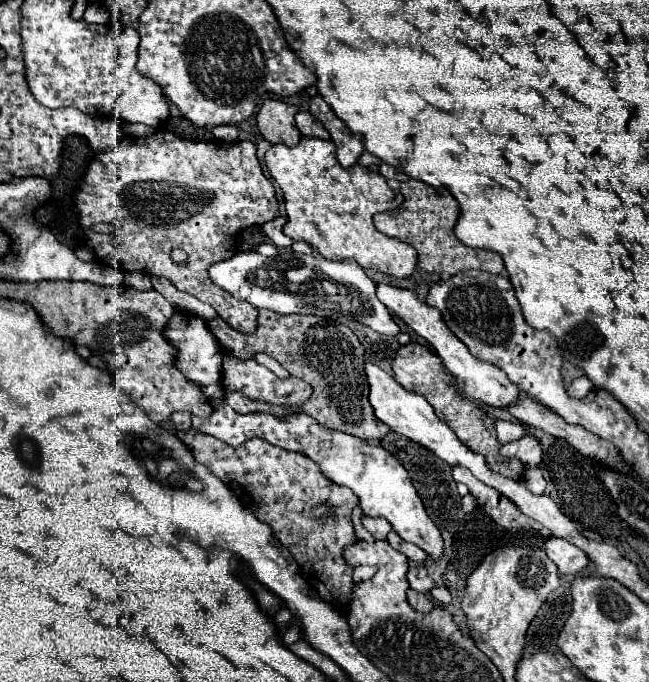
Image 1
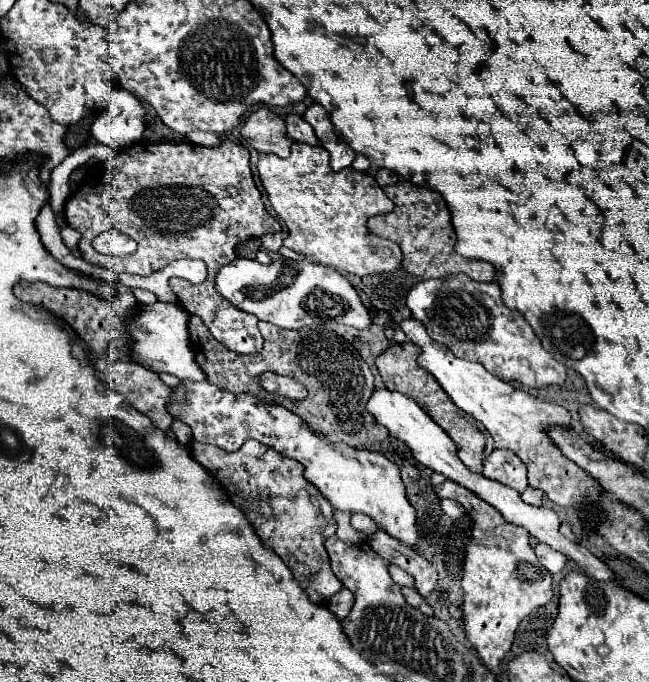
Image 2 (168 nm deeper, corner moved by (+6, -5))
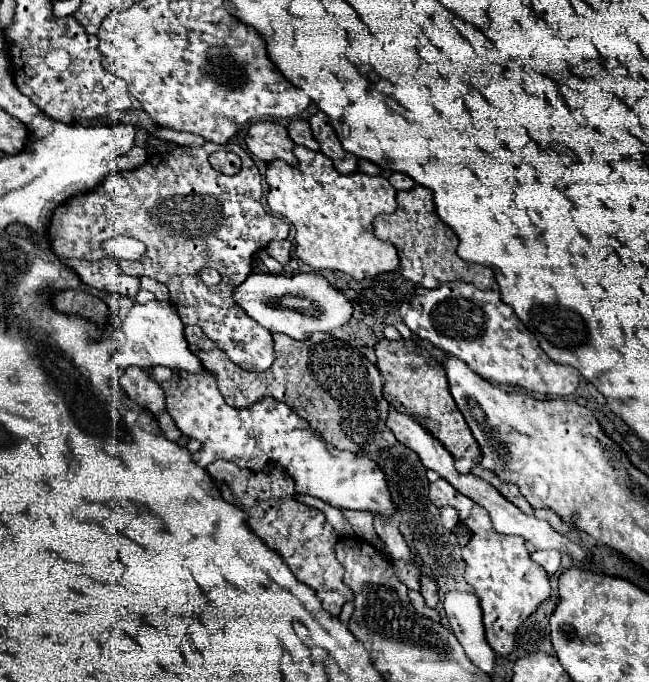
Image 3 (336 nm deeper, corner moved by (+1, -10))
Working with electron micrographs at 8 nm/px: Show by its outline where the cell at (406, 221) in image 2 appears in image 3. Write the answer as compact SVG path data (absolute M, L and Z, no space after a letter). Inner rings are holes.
M418 184L412 190L398 192L396 212L380 214L374 218L374 236L380 240L388 240L396 246L402 276L422 288L438 288L440 284L454 280L470 280L470 284L480 290L490 290L494 284L494 272L490 268L470 266L456 256L458 236L438 218L430 188Z

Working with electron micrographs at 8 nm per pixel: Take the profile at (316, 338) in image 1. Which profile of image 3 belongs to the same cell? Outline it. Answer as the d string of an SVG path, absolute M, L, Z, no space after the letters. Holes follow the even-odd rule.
M186 326L184 332L190 350L202 360L206 370L216 374L220 392L230 406L246 408L272 396L308 420L310 426L316 428L334 448L354 454L372 454L394 446L396 438L386 426L390 406L382 396L382 376L376 364L348 342L322 332L302 342L274 334L276 360L268 372L256 374L238 368L200 328Z

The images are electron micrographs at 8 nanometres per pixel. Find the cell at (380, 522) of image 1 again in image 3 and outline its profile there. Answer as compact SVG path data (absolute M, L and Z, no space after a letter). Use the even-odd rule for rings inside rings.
M342 510L342 514L348 520L348 524L352 526L356 536L360 536L362 540L368 540L368 542L376 540L376 532L374 532L374 526L372 526L372 514L370 512Z

